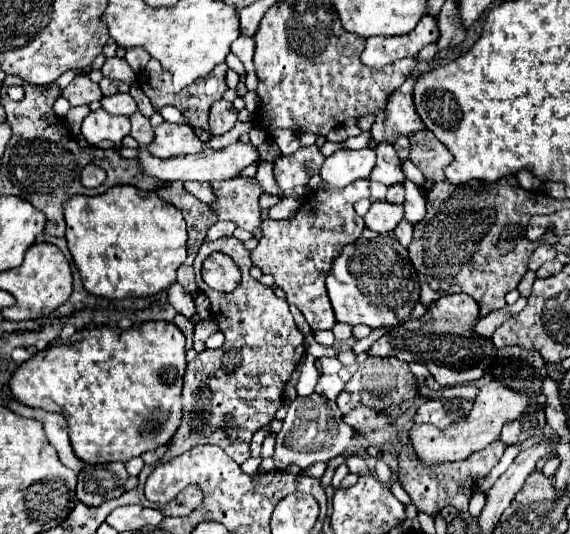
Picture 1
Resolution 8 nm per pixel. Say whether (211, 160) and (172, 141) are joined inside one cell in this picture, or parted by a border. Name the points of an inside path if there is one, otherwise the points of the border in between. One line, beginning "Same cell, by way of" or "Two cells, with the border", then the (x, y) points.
Two cells, with the border (146, 148), (150, 155), (160, 159), (201, 153), (205, 149)

